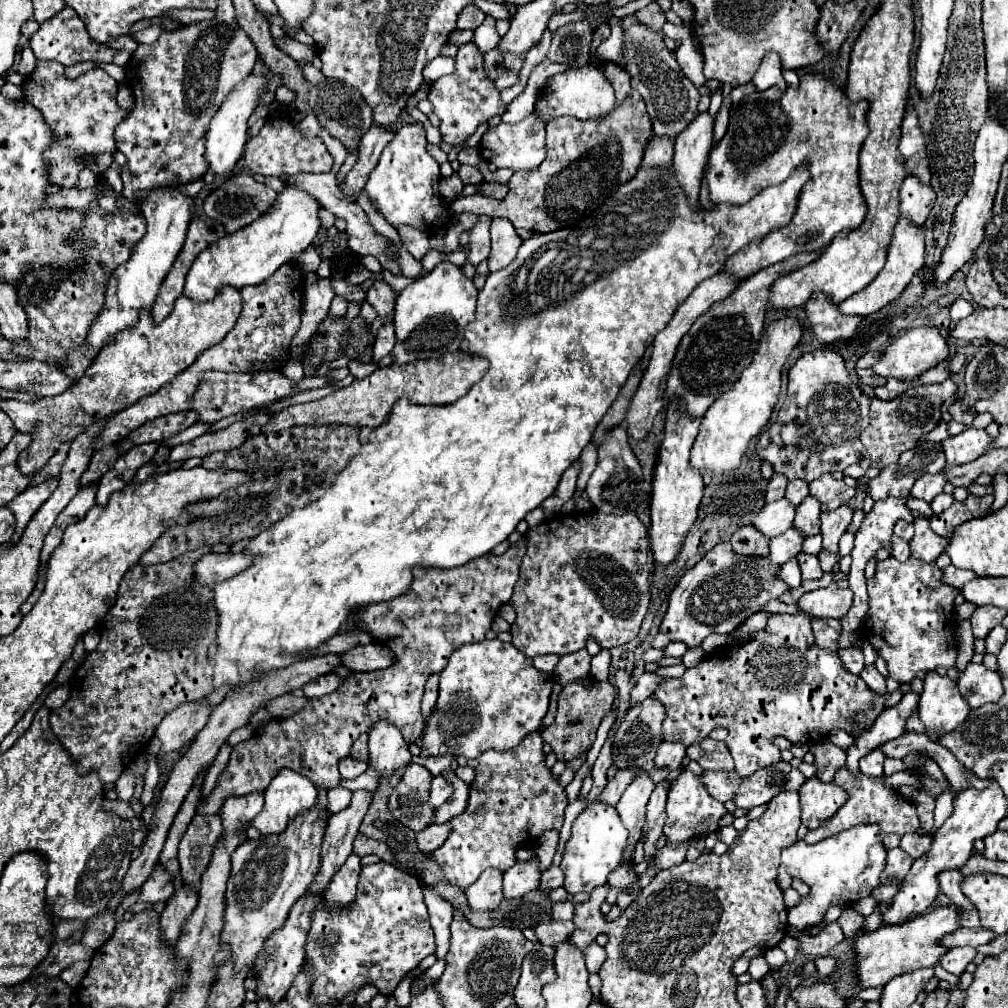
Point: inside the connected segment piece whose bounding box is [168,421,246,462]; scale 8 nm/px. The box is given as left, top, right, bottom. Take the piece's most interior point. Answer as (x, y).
(231, 437)

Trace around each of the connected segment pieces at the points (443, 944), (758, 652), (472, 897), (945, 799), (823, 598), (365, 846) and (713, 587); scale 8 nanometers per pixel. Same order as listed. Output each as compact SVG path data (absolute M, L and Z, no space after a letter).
M400 863L400 869L408 871L410 875L414 875L420 883L422 883L422 891L424 891L424 903L428 907L428 913L430 913L430 923L432 923L432 929L436 933L436 957L438 959L444 959L444 955L448 953L448 943L450 943L450 923L452 923L452 917L454 917L454 907L446 901L446 899L440 899L436 891L432 891L422 879L420 879L420 873L418 871L410 871L406 869L402 863Z
M778 613L772 615L768 625L748 643L716 649L696 667L686 669L680 679L666 677L654 691L654 697L666 705L662 727L664 739L682 739L684 743L694 745L708 737L714 727L728 729L726 745L736 763L736 773L744 779L754 775L760 767L778 763L778 747L772 745L772 739L778 735L786 737L790 743L814 743L816 739L826 737L832 729L852 733L854 727L860 727L862 731L868 731L884 711L888 693L874 693L862 677L844 669L838 653L818 647L808 617Z
M486 869L464 893L470 911L494 911L502 901L502 873Z
M945 791L942 795L939 795L935 800L935 809L934 809L934 826L931 829L932 832L935 832L939 829L946 819L950 817L953 811L953 800L955 793L951 791Z
M830 583L824 589L804 593L798 601L798 607L816 617L840 619L852 607L852 599L854 593L850 591L850 587L840 587L838 583Z
M356 835L356 839L354 839L354 853L356 853L358 857L378 855L382 861L394 863L394 855L392 855L392 851L390 851L390 847L388 847L386 843L366 839L364 835Z
M728 541L718 543L678 581L670 595L660 631L668 633L672 641L684 641L688 647L698 647L710 633L732 633L746 617L758 613L768 601L780 599L790 591L778 577L778 571L780 567L768 557L740 555Z

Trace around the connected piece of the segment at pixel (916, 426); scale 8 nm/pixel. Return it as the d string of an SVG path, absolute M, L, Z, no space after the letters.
M946 379L938 385L918 385L910 387L906 393L898 395L898 399L882 401L878 397L870 403L870 423L860 435L860 441L864 443L868 455L870 455L870 467L886 469L892 463L898 463L900 453L914 449L918 439L932 431L940 423L940 405L950 399L956 393L956 385L952 379Z

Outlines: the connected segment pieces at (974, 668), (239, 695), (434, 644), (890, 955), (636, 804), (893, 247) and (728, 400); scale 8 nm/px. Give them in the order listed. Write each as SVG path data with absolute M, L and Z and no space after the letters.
M970 663L966 667L958 679L958 689L962 699L966 699L972 709L990 701L998 701L1000 695L1004 695L1002 677L996 671L986 669L982 663Z
M330 653L330 655L318 655L318 657L312 657L312 659L298 661L298 663L290 665L290 667L286 667L286 669L272 671L272 673L264 675L262 679L252 681L250 685L246 685L246 687L242 687L242 689L238 689L238 691L230 691L230 693L226 695L226 699L224 699L218 707L212 709L206 727L194 737L192 745L190 745L190 747L186 749L186 753L178 759L178 763L174 765L174 769L172 769L172 773L170 773L170 777L168 777L168 781L164 783L164 787L162 787L162 791L160 791L160 797L158 797L158 805L154 807L150 831L148 831L146 841L144 841L144 845L142 845L142 849L140 849L140 855L130 863L130 869L128 869L128 873L126 873L124 879L122 879L122 887L120 887L118 893L110 899L110 903L106 905L106 911L116 911L118 905L122 903L122 899L124 899L126 895L138 891L138 889L144 885L144 881L146 881L148 875L152 873L154 865L158 863L158 857L160 857L160 851L162 851L162 847L164 847L166 835L168 835L168 831L170 831L170 825L172 825L176 813L180 811L180 805L184 803L186 793L188 793L190 787L194 785L194 777L196 777L198 773L202 773L202 771L208 771L210 763L212 763L214 757L218 755L220 747L226 743L228 735L230 735L236 727L244 727L246 721L248 721L248 717L250 717L262 703L266 703L266 701L270 701L270 699L274 699L274 697L278 697L278 695L284 695L284 693L288 693L288 691L292 691L292 689L298 689L298 687L302 687L304 683L308 683L308 681L312 681L312 679L318 679L320 675L326 675L326 673L334 671L334 669L340 667L340 665L342 665L340 655L332 655L332 653Z
M526 539L518 545L510 545L510 549L500 557L488 553L456 567L454 571L422 571L422 575L414 579L414 591L410 591L410 595L366 607L362 619L354 627L360 627L372 633L376 641L386 643L396 655L394 665L382 671L354 673L334 693L312 699L300 713L288 719L274 719L258 729L248 741L234 745L228 767L218 777L216 789L198 805L196 813L218 813L226 795L244 797L252 791L264 791L282 767L308 777L318 789L336 787L340 783L338 761L350 755L354 739L358 739L360 733L368 733L378 719L390 719L402 731L406 743L414 743L424 729L420 701L426 679L440 673L450 655L462 647L462 643L478 643L486 639L500 605L510 601L524 553Z
M954 903L940 905L940 907L934 907L926 915L916 915L898 925L882 925L878 931L860 935L856 939L856 965L858 965L860 985L880 987L880 985L886 985L892 977L916 971L920 967L936 965L942 959L942 955L946 955L948 951L948 947L940 943L942 937L962 927L960 915L962 913Z
M638 775L620 797L616 809L620 813L622 823L630 827L630 851L626 851L626 859L622 863L628 863L634 853L634 845L640 839L642 825L646 819L646 805L650 799L650 793L654 791L654 781L648 775Z
M898 221L894 235L892 235L892 241L890 241L890 247L888 247L888 259L886 259L884 269L876 275L876 279L868 287L864 287L860 293L854 293L850 299L846 299L846 303L840 303L838 311L842 315L860 315L860 317L866 317L874 311L880 311L890 301L900 297L904 287L910 283L914 273L918 269L922 269L922 265L924 265L924 233L922 233L922 229L906 227L906 223Z
M790 317L770 323L760 339L758 351L750 367L740 375L734 387L726 395L722 395L722 399L716 399L710 405L710 411L706 411L706 415L702 417L700 431L690 455L690 465L696 467L702 475L718 475L738 469L750 441L768 425L768 419L780 395L782 367L790 351L798 345L800 335L802 335L800 325Z

